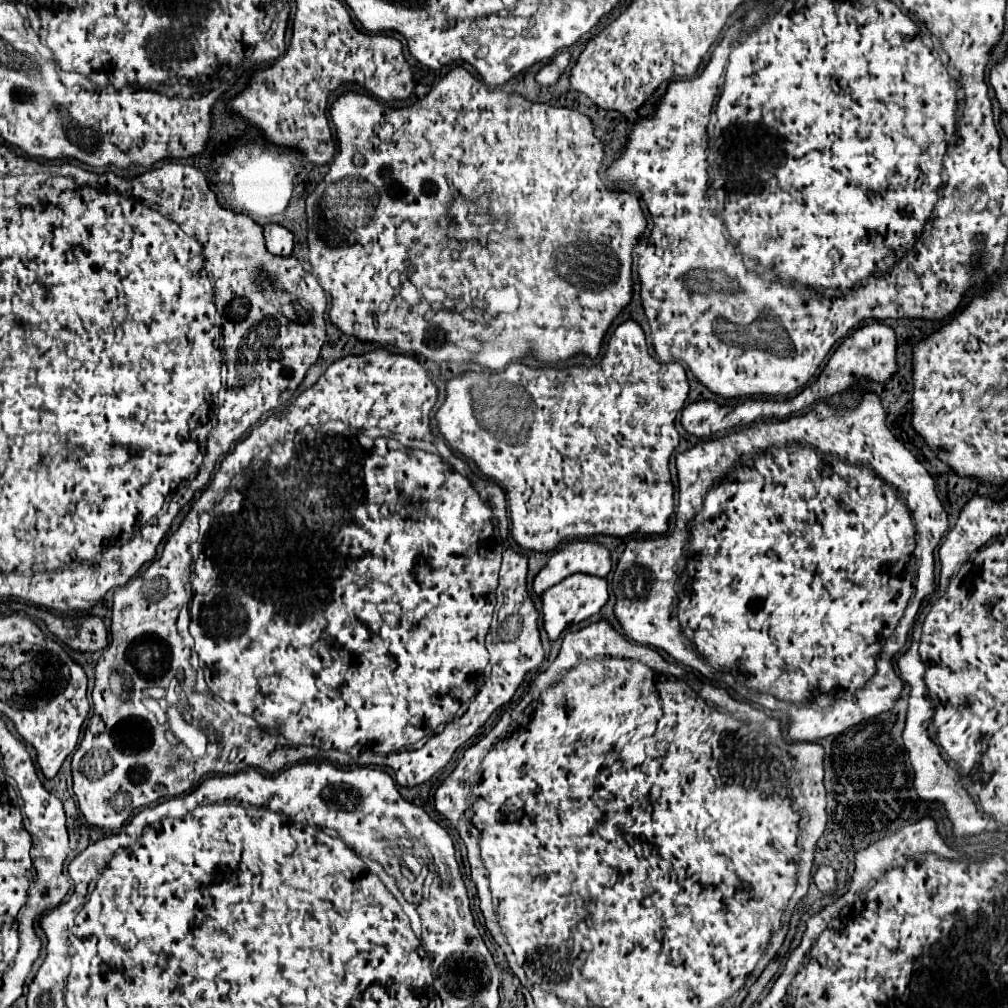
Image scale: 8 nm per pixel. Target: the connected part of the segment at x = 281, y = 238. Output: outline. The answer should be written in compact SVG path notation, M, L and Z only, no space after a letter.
M266 225L264 227L266 235L266 247L270 253L278 257L290 257L294 251L294 235L282 227L282 225Z

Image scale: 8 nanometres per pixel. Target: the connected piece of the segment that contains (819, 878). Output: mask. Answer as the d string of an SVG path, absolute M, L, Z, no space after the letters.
M818 867L814 873L814 883L822 893L828 893L836 887L836 871L832 867Z

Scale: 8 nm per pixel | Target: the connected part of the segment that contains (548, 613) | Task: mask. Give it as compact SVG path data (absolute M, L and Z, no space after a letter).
M574 575L550 587L550 591L542 595L542 619L544 619L544 631L548 633L548 639L556 641L570 623L574 625L574 623L586 621L588 617L596 615L606 605L606 601L608 601L606 579L598 579L592 575Z

